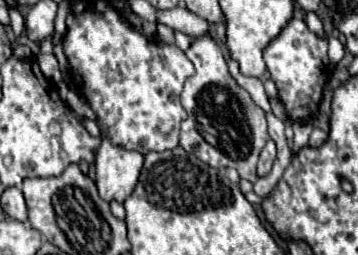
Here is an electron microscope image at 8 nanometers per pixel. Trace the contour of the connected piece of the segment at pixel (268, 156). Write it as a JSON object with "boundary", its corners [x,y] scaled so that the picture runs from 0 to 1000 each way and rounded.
{"boundary":[[[751,549],[751,557],[740,565],[740,580],[729,588],[729,612],[723,612],[723,651],[718,651],[723,690],[740,690],[740,682],[757,667],[763,627],[768,627],[768,604],[774,604],[768,557],[763,557],[763,549]]]}

